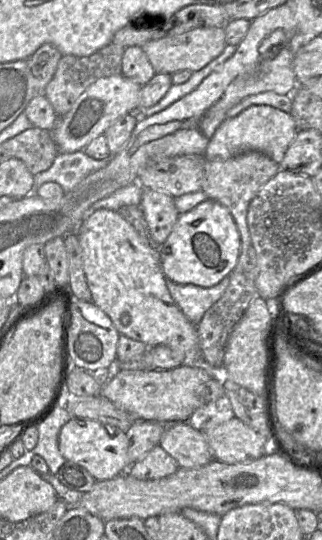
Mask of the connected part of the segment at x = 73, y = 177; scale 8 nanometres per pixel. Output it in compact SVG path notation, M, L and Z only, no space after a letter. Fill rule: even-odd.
M83 151L58 153L49 169L34 176L32 193L47 182L59 184L67 193L86 176L104 168L107 163L108 160L95 160Z

